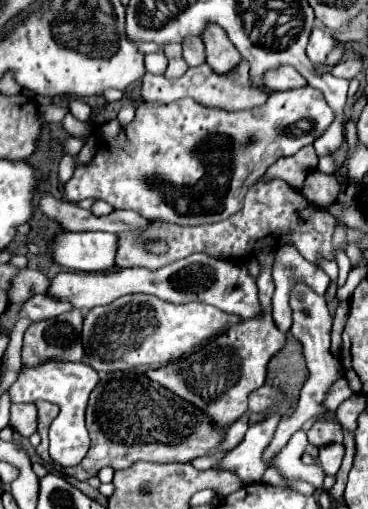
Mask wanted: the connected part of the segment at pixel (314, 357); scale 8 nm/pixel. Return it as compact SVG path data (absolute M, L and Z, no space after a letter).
M296 285L296 289L292 291L292 297L290 297L290 307L292 307L292 315L294 315L294 323L292 323L292 329L290 333L302 343L302 351L304 351L304 357L306 357L306 365L310 369L310 377L308 381L304 383L302 391L300 391L300 399L298 399L298 407L296 411L290 415L290 417L282 417L276 431L274 431L274 437L270 441L270 445L266 447L264 455L262 455L262 461L266 467L270 467L270 461L284 449L284 445L288 443L290 435L294 431L298 431L306 419L310 419L312 415L316 413L322 413L324 407L322 407L322 399L326 395L326 391L330 389L330 385L342 377L342 365L340 361L336 361L330 353L330 331L332 331L332 315L326 307L326 301L324 297L312 293L312 289L308 289L306 285Z

